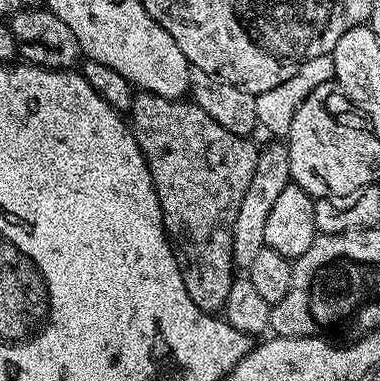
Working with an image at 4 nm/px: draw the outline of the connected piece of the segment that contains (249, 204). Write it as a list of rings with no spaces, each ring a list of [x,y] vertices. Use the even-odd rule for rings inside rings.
[[[274,139],[271,145],[261,146],[256,159],[256,171],[252,171],[252,183],[248,183],[248,191],[244,191],[244,199],[240,199],[240,207],[236,211],[236,223],[232,223],[232,255],[235,266],[239,270],[249,271],[256,254],[266,248],[264,243],[264,226],[268,223],[268,215],[280,191],[292,184],[290,175],[290,156],[286,145]]]

